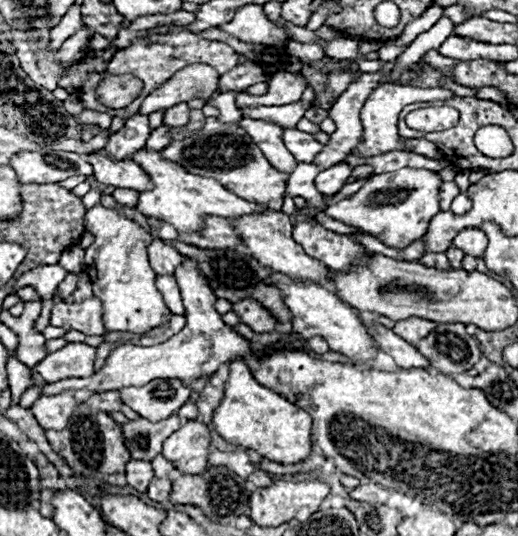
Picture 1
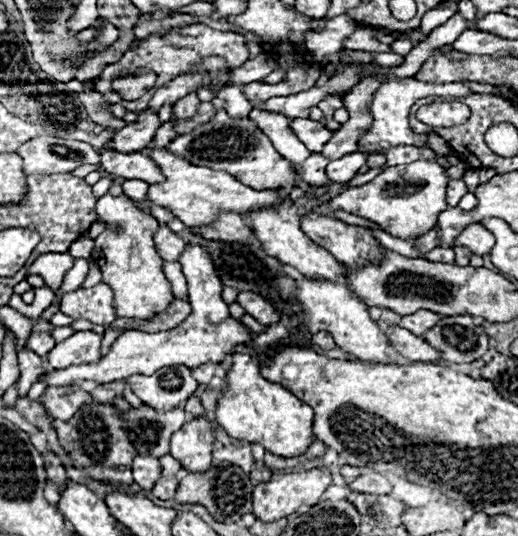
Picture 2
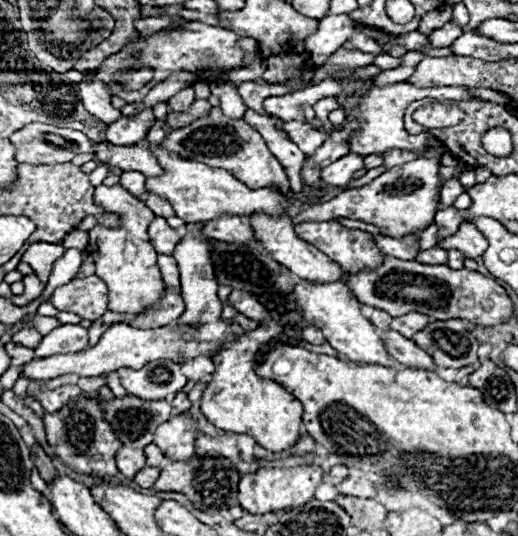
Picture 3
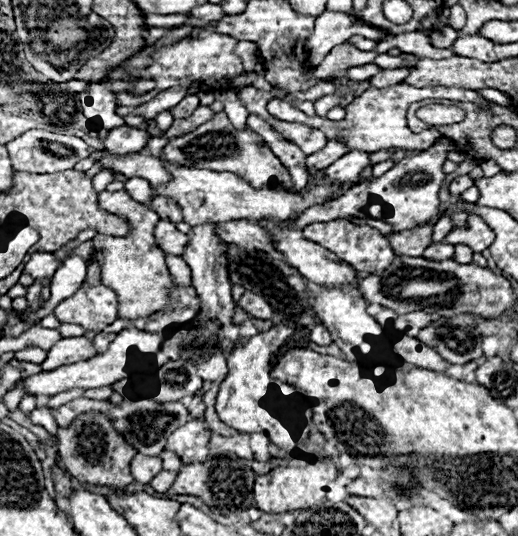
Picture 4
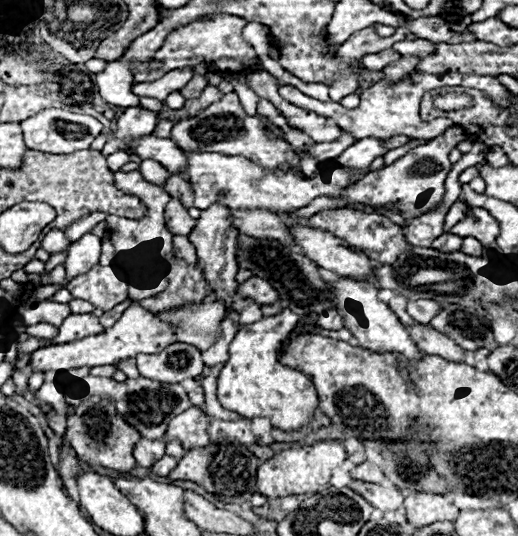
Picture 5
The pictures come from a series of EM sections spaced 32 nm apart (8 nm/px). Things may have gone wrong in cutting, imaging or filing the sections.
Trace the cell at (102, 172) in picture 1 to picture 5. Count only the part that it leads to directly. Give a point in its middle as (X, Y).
(149, 147)

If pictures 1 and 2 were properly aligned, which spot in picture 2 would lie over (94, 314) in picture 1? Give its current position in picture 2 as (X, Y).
(103, 302)

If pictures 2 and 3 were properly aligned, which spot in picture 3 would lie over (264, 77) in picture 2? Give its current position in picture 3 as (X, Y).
(260, 75)

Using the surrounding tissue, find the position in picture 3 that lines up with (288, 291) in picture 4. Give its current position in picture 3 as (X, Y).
(279, 290)

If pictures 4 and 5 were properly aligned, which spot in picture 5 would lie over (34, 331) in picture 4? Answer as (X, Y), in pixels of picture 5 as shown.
(48, 305)

